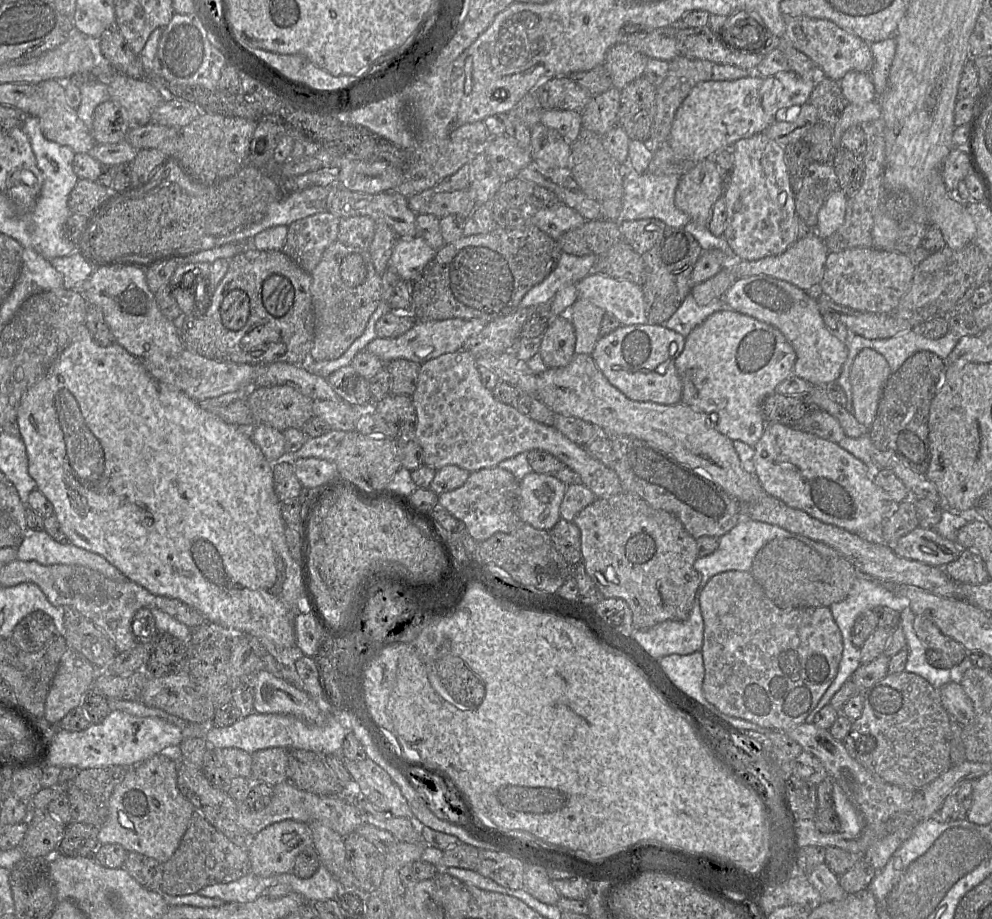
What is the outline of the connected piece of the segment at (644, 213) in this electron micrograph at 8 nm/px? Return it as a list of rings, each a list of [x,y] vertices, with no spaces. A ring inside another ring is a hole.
[[[627,169],[623,186],[623,208],[620,221],[658,219],[667,227],[684,228],[691,222],[691,218],[675,205],[675,191],[680,177],[677,175],[653,175],[648,172],[637,175]]]

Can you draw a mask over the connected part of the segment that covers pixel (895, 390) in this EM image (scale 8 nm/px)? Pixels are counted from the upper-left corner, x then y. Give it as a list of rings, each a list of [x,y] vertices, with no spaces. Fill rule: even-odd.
[[[919,351],[907,358],[887,379],[868,431],[876,449],[894,452],[907,467],[923,477],[926,477],[931,460],[928,442],[929,408],[942,382],[945,368],[945,360],[930,351]]]

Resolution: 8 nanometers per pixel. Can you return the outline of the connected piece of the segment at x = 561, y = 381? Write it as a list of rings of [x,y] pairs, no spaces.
[[[576,354],[566,366],[548,368],[536,378],[536,397],[555,414],[594,424],[606,436],[634,436],[652,443],[680,463],[710,476],[739,503],[755,502],[766,495],[755,474],[742,468],[733,440],[717,431],[711,414],[682,402],[665,405],[631,400],[610,384],[589,354]]]

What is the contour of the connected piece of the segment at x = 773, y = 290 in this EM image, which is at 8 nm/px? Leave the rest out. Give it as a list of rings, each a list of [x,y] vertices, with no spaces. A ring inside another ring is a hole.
[[[759,274],[735,280],[722,299],[726,307],[765,322],[783,334],[796,353],[792,374],[812,386],[826,386],[838,379],[848,355],[847,342],[839,340],[827,329],[811,292],[784,280]]]

